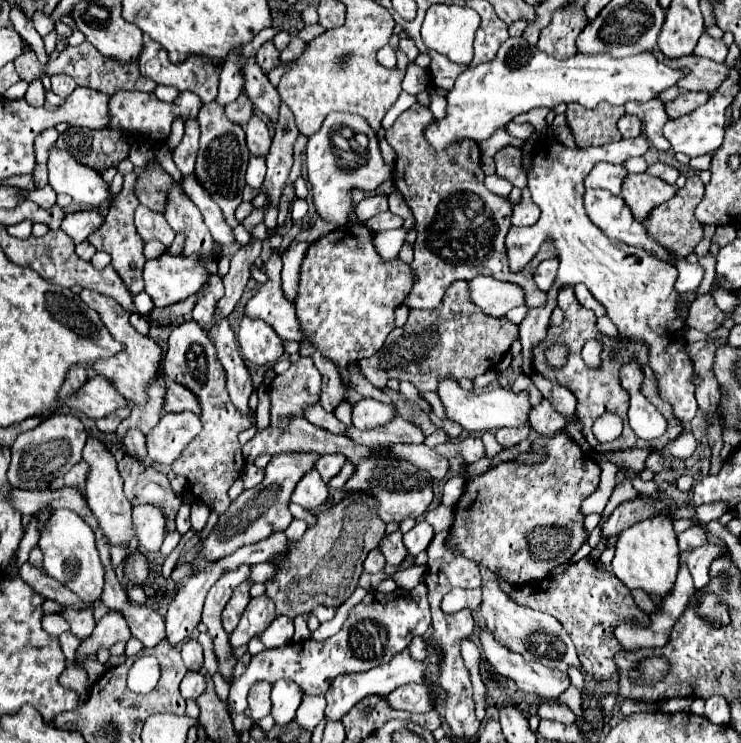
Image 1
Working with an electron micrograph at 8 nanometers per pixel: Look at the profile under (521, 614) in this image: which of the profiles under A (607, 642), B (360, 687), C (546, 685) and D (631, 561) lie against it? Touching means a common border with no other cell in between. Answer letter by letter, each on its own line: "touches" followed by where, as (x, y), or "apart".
A: touches (570, 638)
B: apart
C: touches (520, 655)
D: apart

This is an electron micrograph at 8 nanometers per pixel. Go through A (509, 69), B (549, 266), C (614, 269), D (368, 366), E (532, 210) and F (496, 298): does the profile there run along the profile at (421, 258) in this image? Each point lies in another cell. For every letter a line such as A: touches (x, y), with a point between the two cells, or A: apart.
A: touches (445, 148)
B: touches (534, 273)
C: touches (533, 257)
D: touches (442, 297)
E: touches (512, 215)
F: touches (502, 280)

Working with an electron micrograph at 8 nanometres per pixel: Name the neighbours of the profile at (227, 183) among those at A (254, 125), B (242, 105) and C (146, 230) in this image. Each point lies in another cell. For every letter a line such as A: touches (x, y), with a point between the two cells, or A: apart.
A: touches (246, 142)
B: touches (231, 120)
C: apart

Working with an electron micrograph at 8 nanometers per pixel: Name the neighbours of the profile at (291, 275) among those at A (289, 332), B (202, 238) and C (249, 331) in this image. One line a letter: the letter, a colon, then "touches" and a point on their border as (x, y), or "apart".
A: touches (281, 283)
B: apart
C: apart

